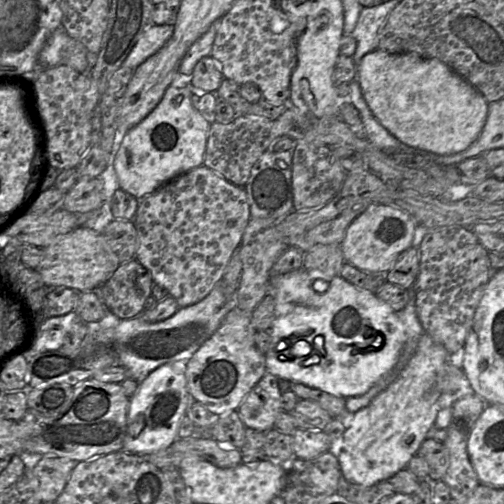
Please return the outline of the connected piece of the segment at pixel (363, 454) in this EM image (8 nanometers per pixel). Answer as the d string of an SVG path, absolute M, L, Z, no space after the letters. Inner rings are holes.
M423 333L416 352L399 376L368 406L349 415L337 457L347 481L369 487L407 467L436 421L440 410L436 379L448 359L447 350Z

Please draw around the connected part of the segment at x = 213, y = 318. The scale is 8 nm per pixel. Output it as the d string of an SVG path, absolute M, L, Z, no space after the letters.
M220 280L204 299L187 307L179 307L174 315L160 322L147 322L139 316L130 319L120 319L113 313L107 311L106 315L100 321L86 324L91 339L103 343L112 343L118 353L119 365L123 366L129 372L132 379L141 381L151 371L161 365L176 361L187 362L200 346L219 328L225 316L236 307L237 291L236 294L225 294L221 288Z

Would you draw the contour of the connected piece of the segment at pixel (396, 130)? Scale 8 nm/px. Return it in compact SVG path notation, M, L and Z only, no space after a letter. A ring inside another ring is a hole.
M377 48L362 58L355 80L359 82L363 97L373 116L392 136L409 147L433 154L452 155L466 150L478 139L488 116L489 103L484 96L449 66L435 58L424 58L416 53L393 54Z

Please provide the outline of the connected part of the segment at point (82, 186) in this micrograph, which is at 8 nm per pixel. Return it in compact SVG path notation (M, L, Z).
M82 178L67 192L63 209L72 213L88 213L99 209L104 203L101 178Z

